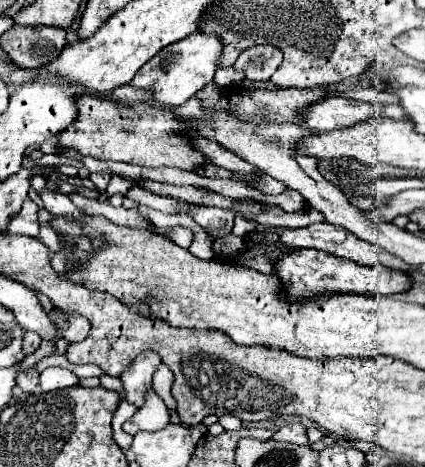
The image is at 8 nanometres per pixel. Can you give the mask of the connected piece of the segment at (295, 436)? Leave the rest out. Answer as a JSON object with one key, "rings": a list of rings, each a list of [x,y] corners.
{"rings":[[[297,422],[279,428],[279,430],[273,434],[273,440],[289,442],[289,444],[297,444],[297,446],[309,444],[309,438],[307,438],[307,430],[305,430],[305,426],[297,424]]]}

